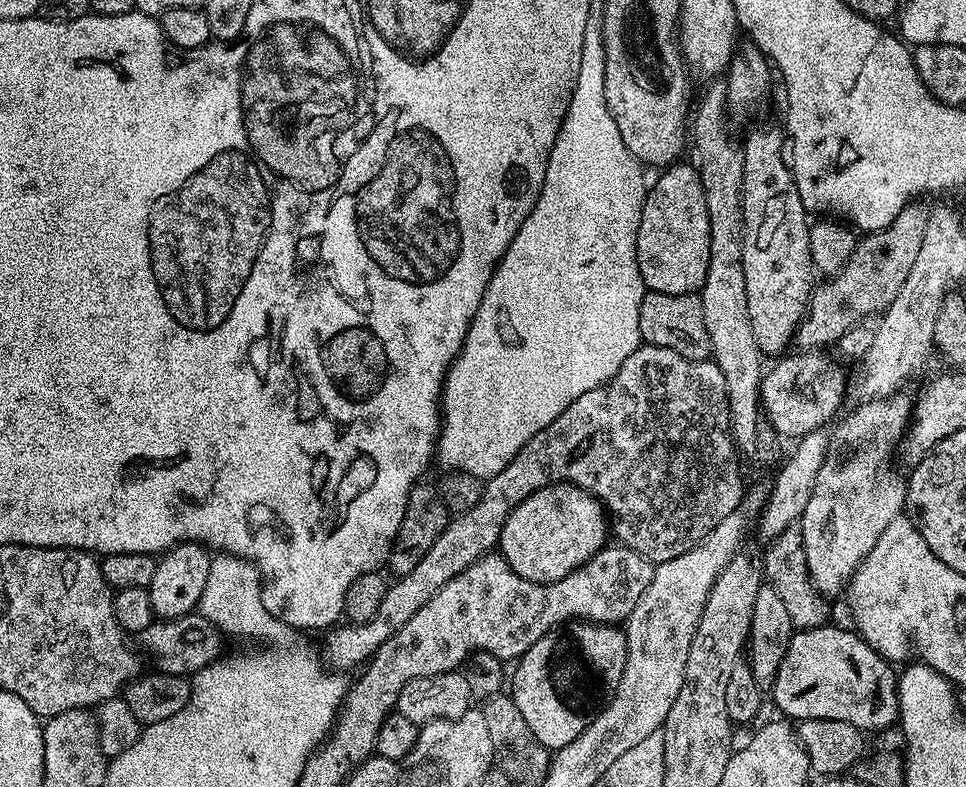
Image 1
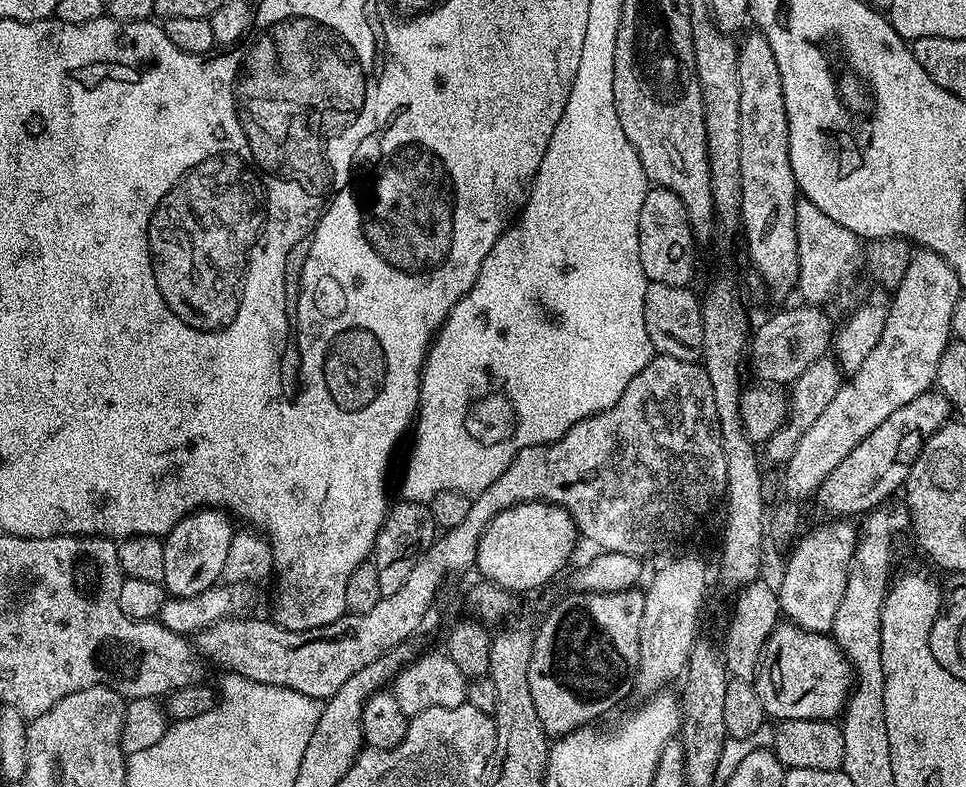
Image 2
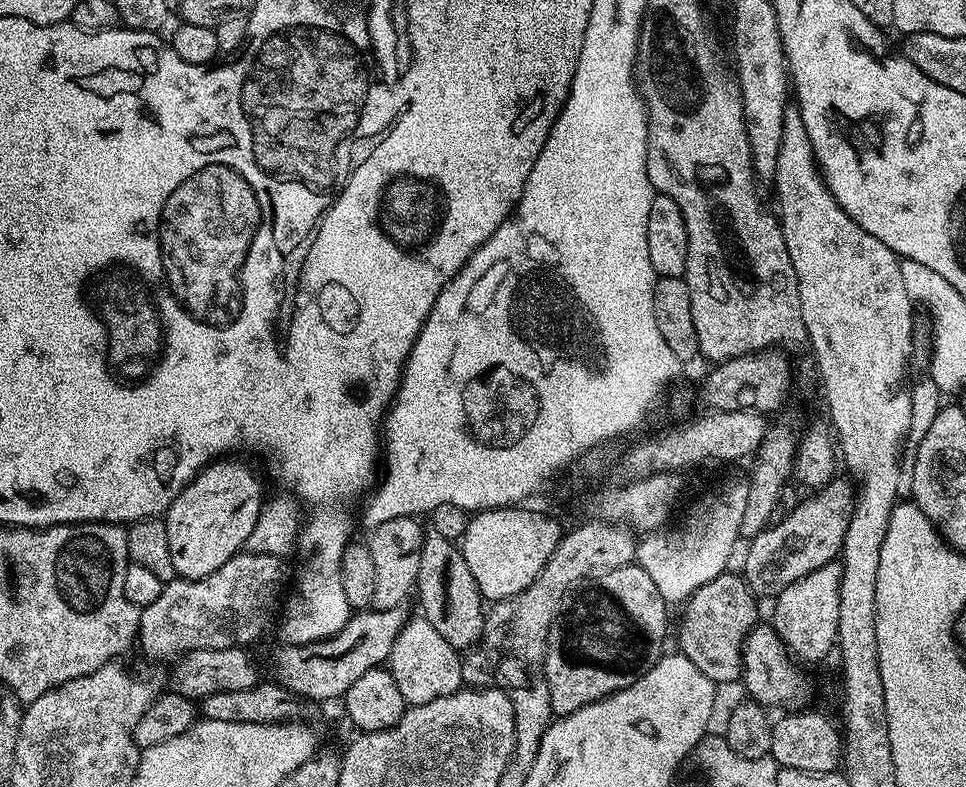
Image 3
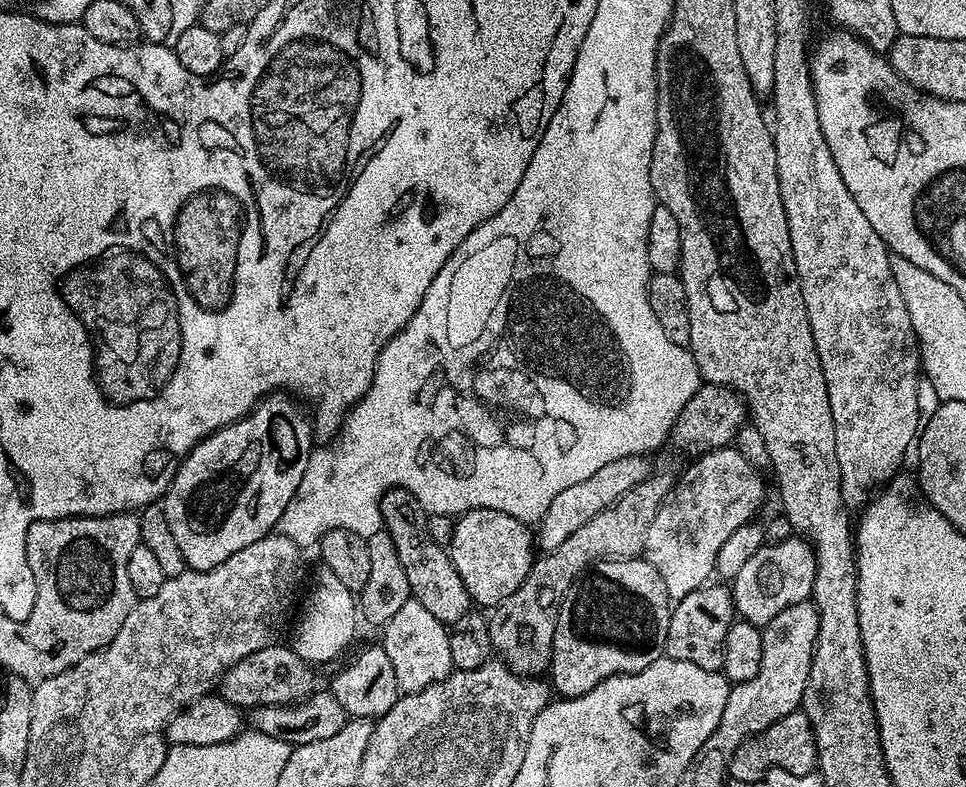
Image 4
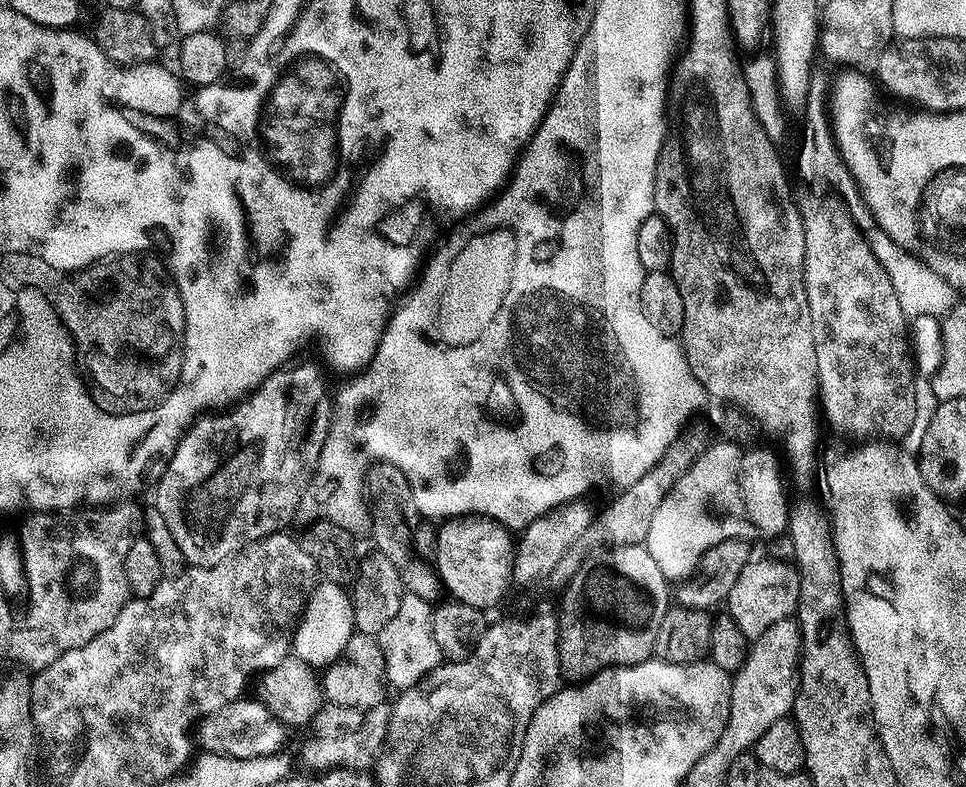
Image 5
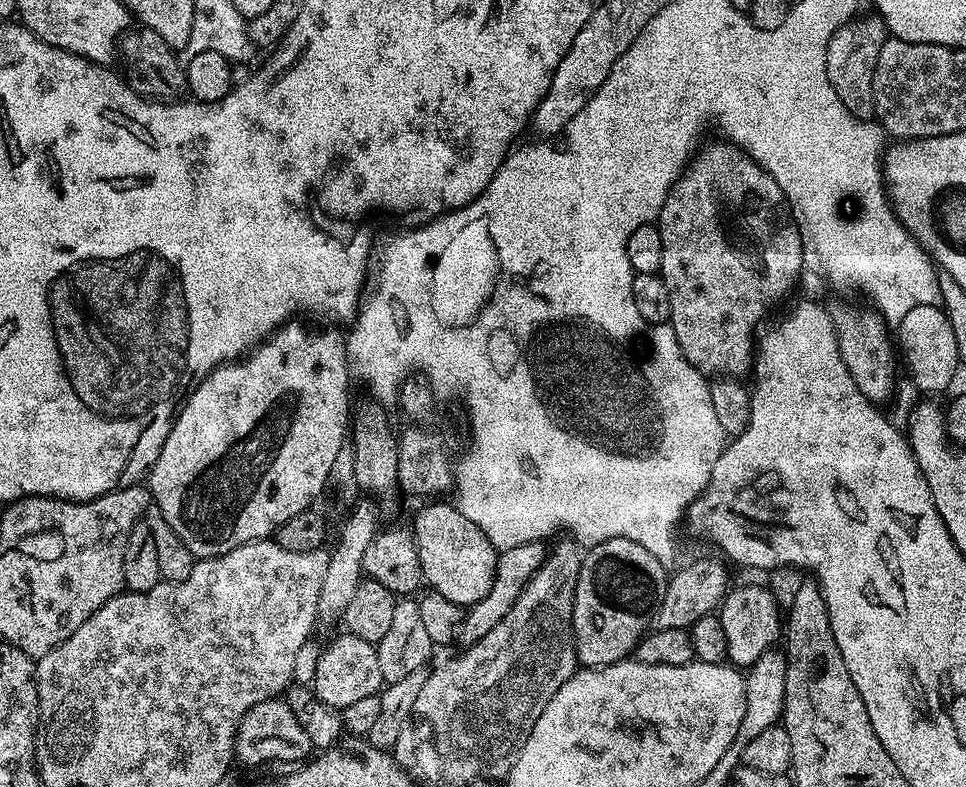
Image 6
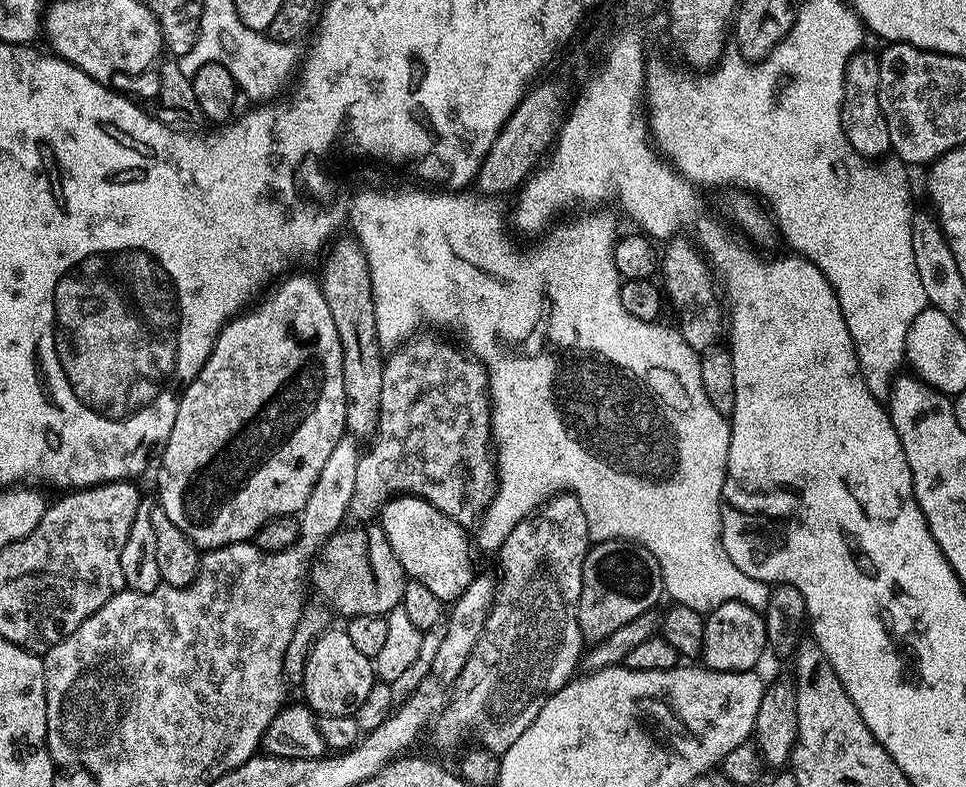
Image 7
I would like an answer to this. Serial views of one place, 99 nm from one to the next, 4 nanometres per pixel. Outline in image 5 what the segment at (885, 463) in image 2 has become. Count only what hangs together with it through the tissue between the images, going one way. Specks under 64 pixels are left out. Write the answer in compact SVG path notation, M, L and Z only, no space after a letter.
M776 560L749 562L738 574L734 590L730 590L726 601L727 615L732 616L745 641L757 640L776 622L789 619L795 613L800 589L800 576L791 563L779 564Z

